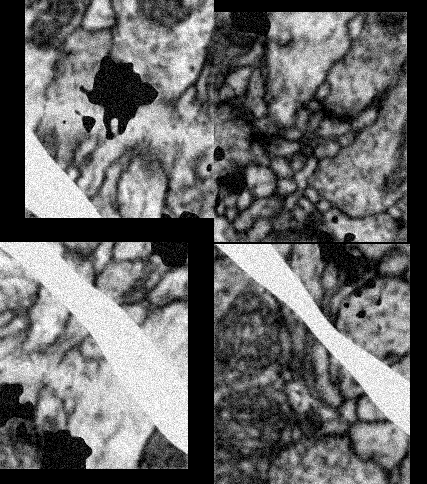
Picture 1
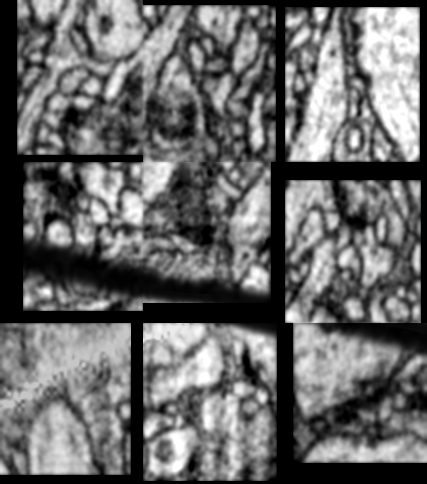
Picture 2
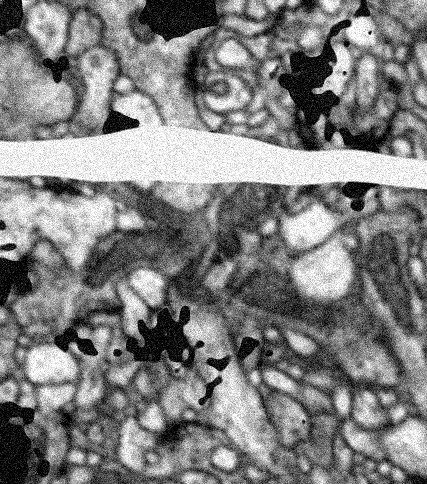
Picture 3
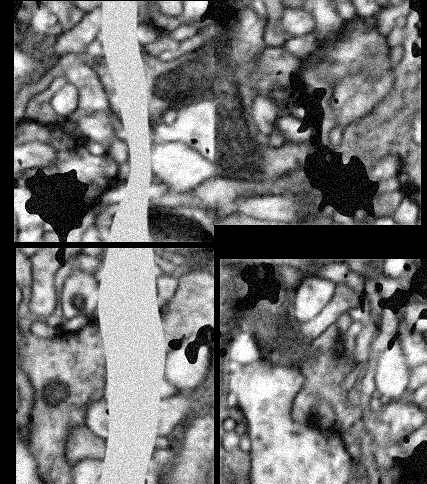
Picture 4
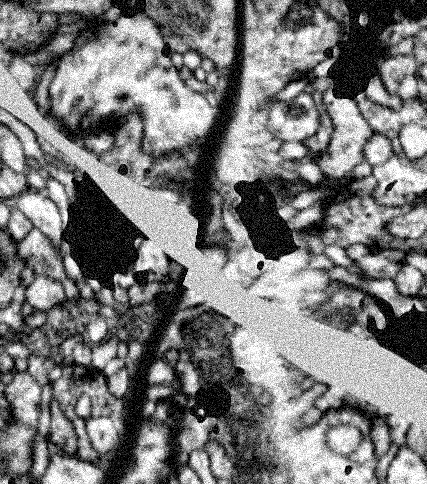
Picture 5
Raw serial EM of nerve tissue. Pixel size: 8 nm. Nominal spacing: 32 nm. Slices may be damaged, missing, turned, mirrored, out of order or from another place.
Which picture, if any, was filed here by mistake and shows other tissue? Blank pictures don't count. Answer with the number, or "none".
1

